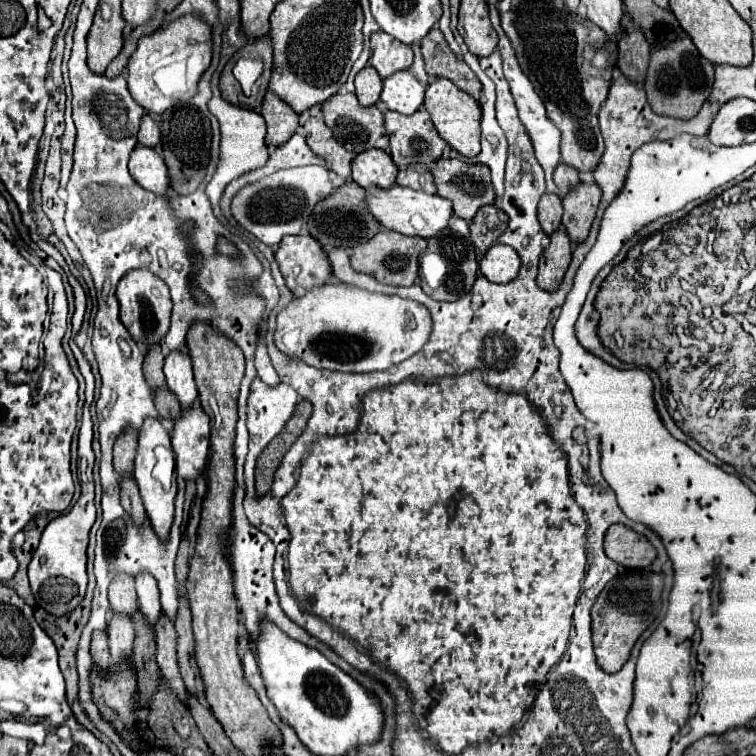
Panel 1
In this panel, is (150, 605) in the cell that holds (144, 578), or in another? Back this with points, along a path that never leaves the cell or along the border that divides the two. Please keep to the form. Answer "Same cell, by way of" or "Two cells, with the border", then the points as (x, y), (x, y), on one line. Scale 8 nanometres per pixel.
Same cell, by way of (148, 592)

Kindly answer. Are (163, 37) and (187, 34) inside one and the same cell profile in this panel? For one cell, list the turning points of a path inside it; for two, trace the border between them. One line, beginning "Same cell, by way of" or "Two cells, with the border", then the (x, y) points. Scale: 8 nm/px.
Same cell, by way of (175, 38)

